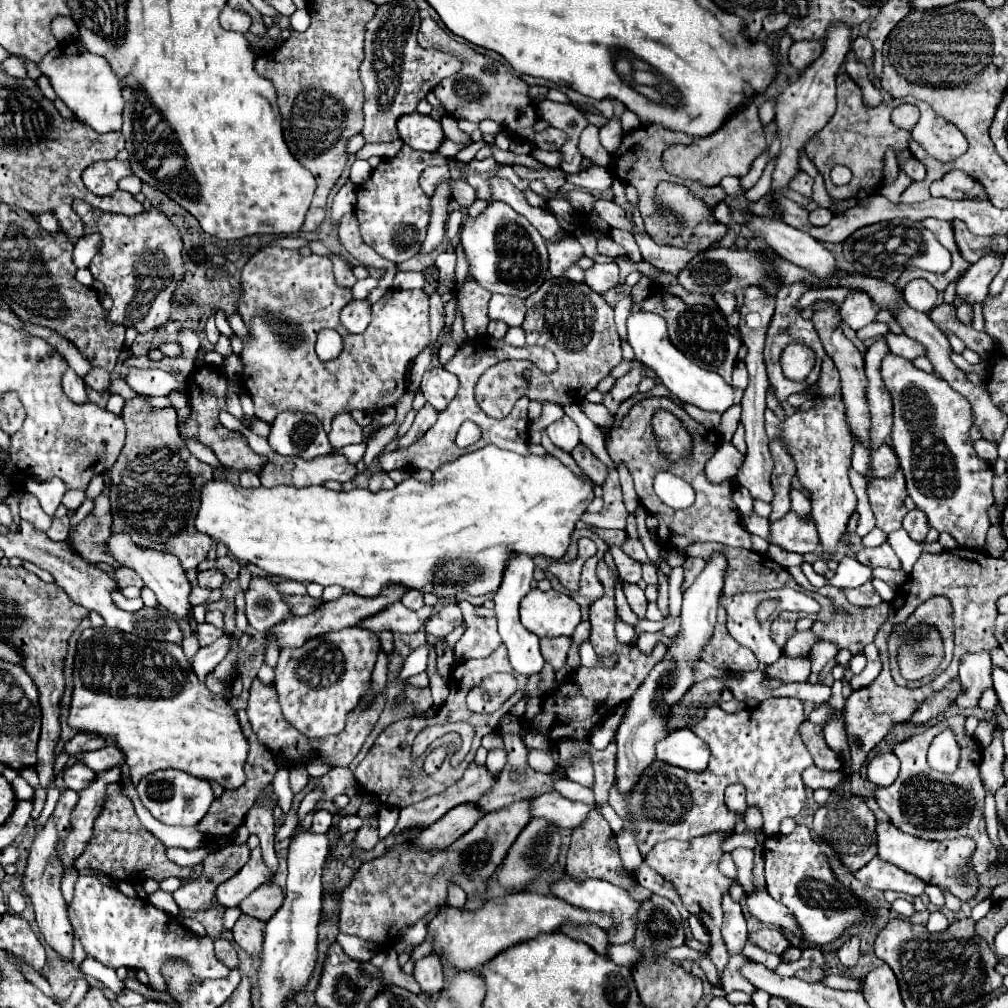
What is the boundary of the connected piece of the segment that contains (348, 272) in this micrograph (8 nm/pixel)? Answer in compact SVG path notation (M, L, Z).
M332 253L330 255L332 263L334 263L334 277L338 281L338 285L344 285L344 287L352 287L356 283L356 277L352 275L352 263L342 257L342 255L336 255Z

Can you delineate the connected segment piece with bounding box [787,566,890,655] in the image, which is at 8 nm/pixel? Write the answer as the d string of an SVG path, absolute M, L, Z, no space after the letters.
M799 566L790 567L787 571L796 580L796 582L803 586L806 590L828 597L833 601L837 610L849 613L847 617L837 615L833 621L828 623L816 621L812 625L810 631L812 631L814 635L818 635L818 637L820 637L820 641L834 643L838 649L848 649L852 655L862 653L862 649L864 649L868 643L872 643L872 641L874 641L876 631L880 629L880 625L882 625L882 623L886 621L886 617L888 617L888 611L890 611L890 605L888 605L888 603L882 603L882 605L880 605L880 607L876 607L876 609L874 609L874 607L856 607L848 602L842 589L832 585L825 585L820 588L813 587Z

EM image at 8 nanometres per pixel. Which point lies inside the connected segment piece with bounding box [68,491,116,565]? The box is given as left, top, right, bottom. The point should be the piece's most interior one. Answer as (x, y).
(87, 539)

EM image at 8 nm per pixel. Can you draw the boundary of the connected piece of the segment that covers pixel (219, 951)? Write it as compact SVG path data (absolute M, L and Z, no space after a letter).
M216 939L214 941L214 951L216 951L216 957L230 969L234 969L238 965L238 955L236 955L236 949L230 941L226 939Z

